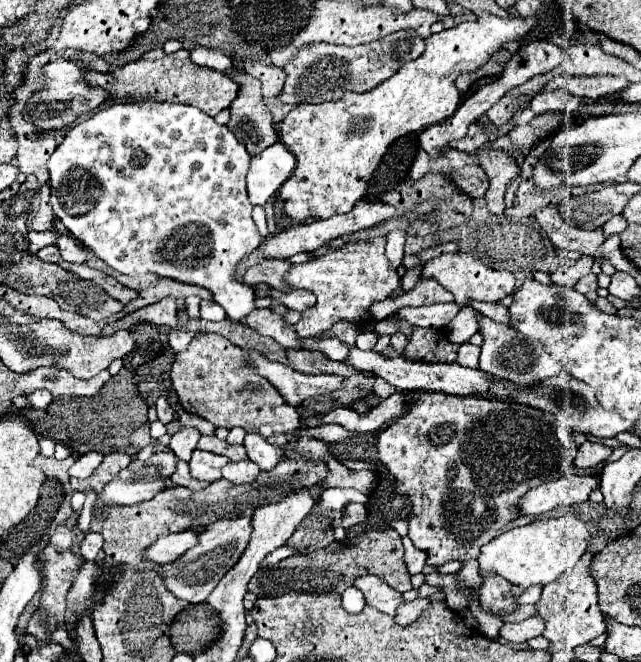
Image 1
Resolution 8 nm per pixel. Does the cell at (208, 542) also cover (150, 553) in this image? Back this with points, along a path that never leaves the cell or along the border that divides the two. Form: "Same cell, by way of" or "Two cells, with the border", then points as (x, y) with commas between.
Two cells, with the border (155, 565), (172, 563), (174, 560), (179, 559), (180, 556), (183, 556), (198, 543), (198, 532)

